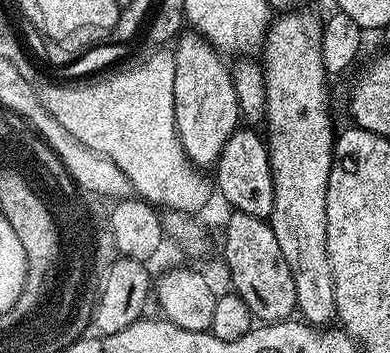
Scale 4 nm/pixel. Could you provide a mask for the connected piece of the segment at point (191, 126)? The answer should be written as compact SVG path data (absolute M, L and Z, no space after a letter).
M190 34L179 35L173 47L175 52L175 72L173 73L175 124L181 145L191 162L200 169L211 169L221 157L221 149L225 149L225 141L229 141L231 134L240 126L239 102L228 64L223 64L224 56L204 42L198 34Z

